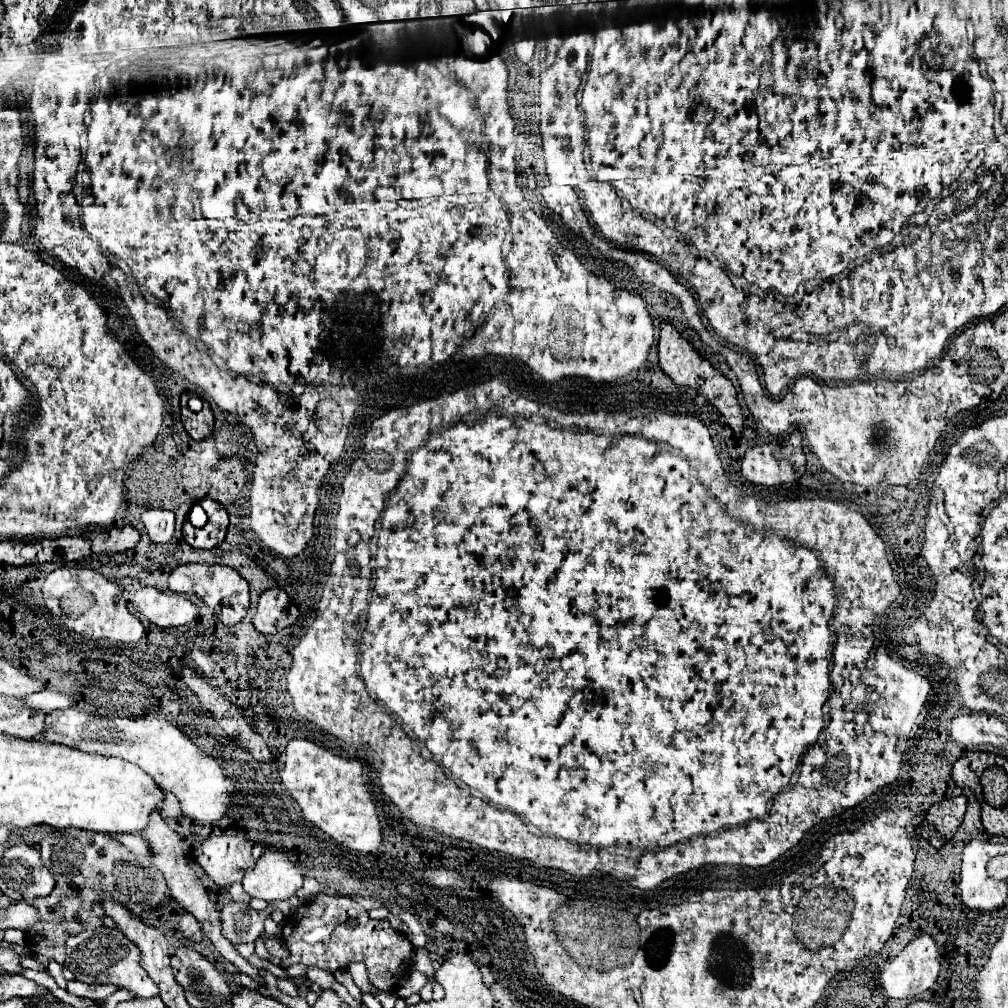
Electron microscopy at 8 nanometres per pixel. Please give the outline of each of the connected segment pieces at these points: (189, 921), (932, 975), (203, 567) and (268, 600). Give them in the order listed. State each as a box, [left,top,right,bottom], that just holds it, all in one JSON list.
[[180,912,202,942],[882,934,940,1000],[168,564,250,614],[254,588,298,634]]

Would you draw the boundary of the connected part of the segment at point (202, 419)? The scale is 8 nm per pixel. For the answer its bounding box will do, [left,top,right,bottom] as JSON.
[180,392,214,440]

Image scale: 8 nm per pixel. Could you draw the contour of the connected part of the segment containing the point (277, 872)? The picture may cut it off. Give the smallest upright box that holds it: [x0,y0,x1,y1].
[244,852,302,902]

